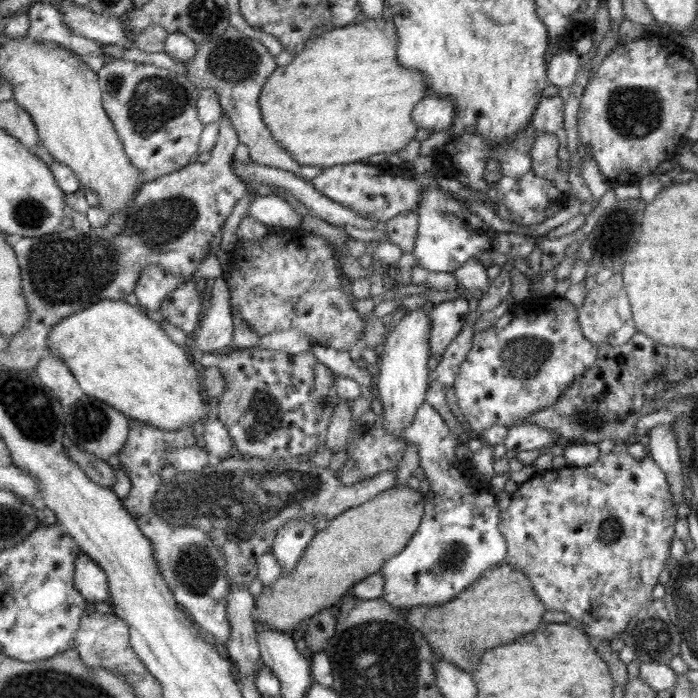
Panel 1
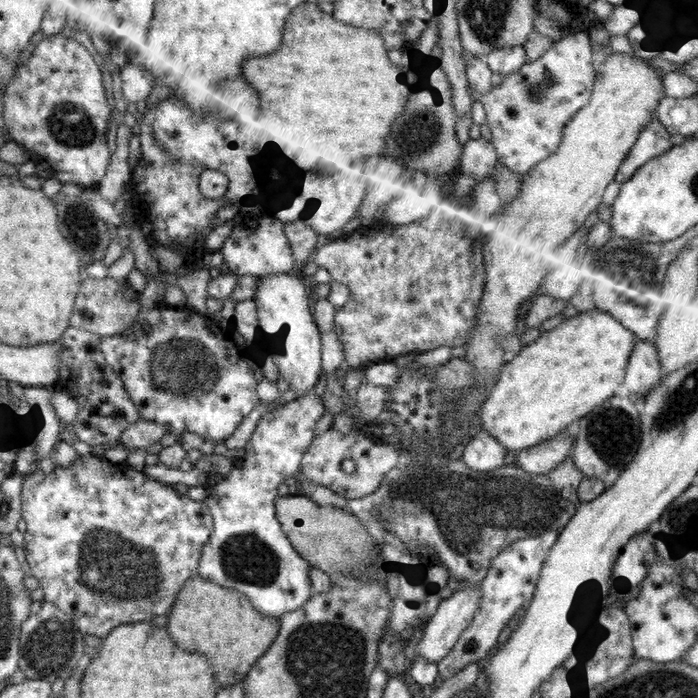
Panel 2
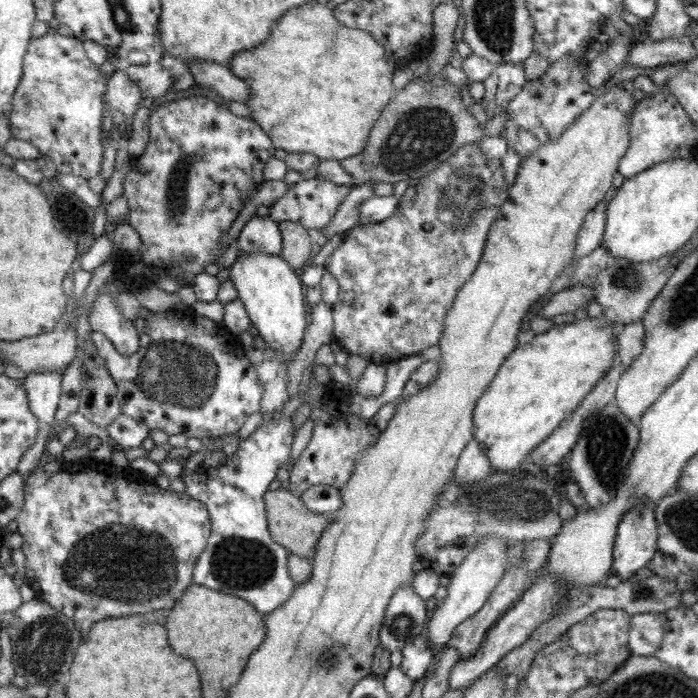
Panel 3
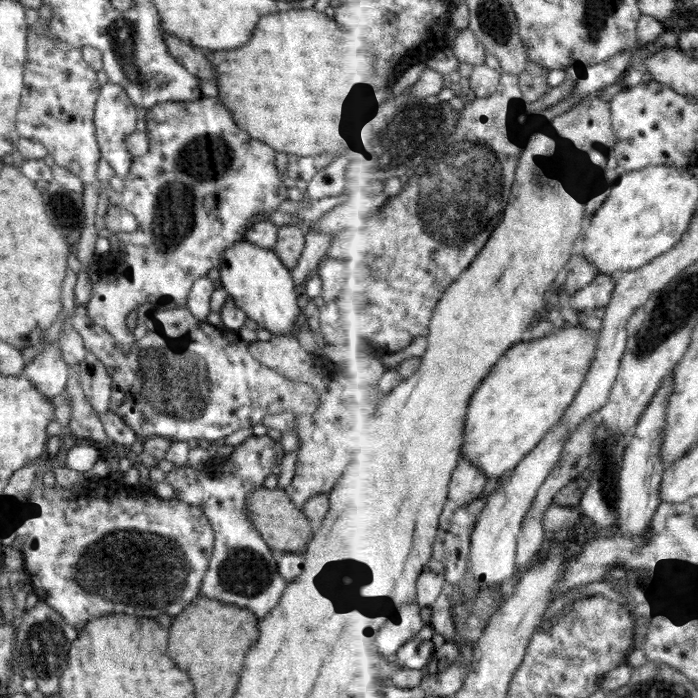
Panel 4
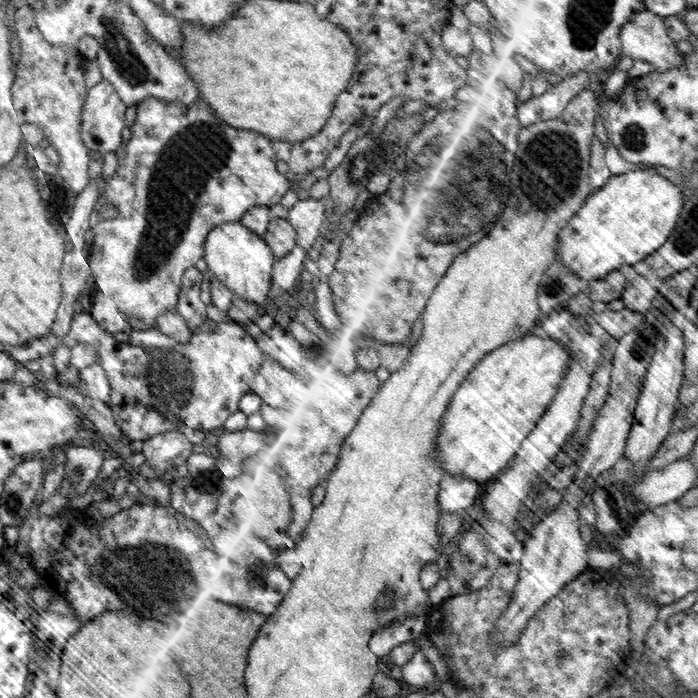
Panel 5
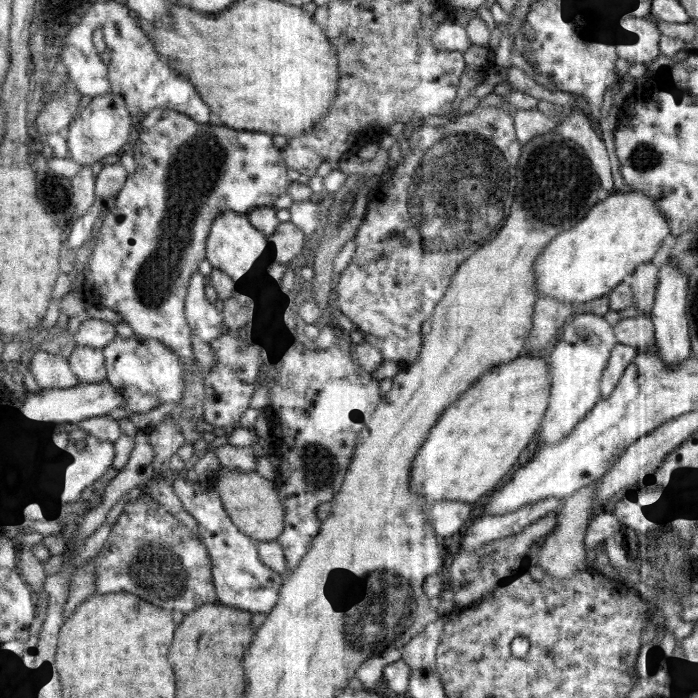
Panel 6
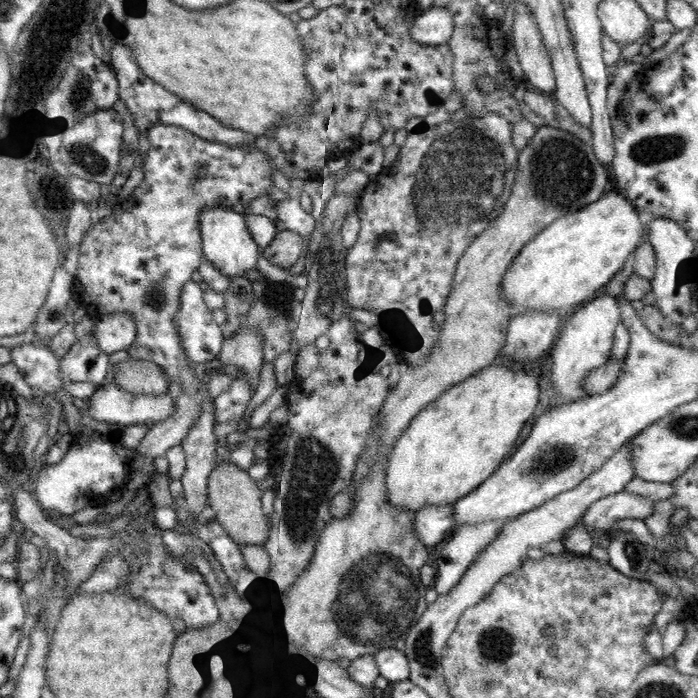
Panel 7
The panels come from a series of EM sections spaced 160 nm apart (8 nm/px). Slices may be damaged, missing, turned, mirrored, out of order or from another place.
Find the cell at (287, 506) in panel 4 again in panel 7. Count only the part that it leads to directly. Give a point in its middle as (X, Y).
(231, 492)

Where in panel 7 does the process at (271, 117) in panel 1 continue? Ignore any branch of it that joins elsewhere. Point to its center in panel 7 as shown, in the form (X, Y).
(244, 62)

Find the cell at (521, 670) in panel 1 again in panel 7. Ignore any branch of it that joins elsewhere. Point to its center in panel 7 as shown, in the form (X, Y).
(106, 668)

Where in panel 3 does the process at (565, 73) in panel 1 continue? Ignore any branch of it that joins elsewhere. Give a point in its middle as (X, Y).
(123, 95)

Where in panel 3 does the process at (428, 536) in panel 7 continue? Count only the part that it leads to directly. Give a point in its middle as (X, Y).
(472, 466)

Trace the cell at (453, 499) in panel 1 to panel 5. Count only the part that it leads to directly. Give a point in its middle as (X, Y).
(248, 576)

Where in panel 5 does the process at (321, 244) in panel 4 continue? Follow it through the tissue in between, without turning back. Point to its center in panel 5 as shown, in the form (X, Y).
(285, 271)

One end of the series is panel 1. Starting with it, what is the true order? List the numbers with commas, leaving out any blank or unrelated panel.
1, 2, 3, 4, 5, 6, 7

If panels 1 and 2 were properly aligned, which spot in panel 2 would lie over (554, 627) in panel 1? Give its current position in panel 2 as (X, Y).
(149, 630)

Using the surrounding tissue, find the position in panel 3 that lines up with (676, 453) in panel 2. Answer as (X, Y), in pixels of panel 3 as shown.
(670, 450)

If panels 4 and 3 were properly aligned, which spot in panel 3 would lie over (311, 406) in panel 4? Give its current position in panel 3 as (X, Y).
(311, 401)

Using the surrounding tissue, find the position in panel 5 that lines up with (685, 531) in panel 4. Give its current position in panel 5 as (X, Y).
(683, 524)

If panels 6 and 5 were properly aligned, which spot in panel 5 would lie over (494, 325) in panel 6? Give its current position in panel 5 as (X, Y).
(492, 313)

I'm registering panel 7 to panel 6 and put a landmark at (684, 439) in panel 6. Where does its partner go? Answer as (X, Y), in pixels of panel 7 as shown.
(685, 430)

